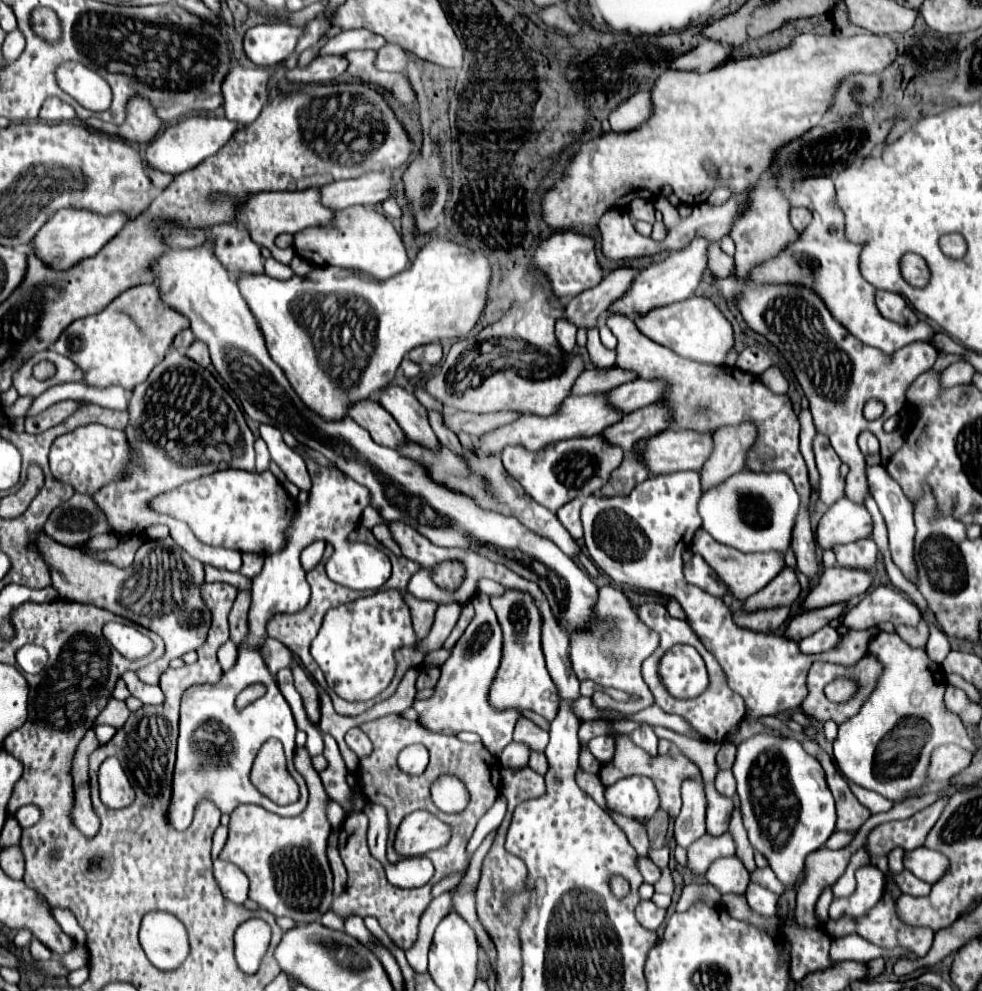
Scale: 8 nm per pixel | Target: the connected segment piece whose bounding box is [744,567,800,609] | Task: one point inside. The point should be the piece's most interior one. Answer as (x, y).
(782, 590)

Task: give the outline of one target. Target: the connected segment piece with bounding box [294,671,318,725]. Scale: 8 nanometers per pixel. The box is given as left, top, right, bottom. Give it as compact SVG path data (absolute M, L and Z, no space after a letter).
M294 671L294 685L296 685L298 693L302 695L308 719L314 725L318 725L318 689L316 689L316 685L306 675L306 671Z

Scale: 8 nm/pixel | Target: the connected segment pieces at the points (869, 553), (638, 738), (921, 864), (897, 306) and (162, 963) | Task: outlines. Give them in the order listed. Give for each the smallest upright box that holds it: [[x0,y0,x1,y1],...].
[[834,537,878,569],[628,723,658,755],[904,847,950,885],[876,291,918,323],[140,913,188,969]]

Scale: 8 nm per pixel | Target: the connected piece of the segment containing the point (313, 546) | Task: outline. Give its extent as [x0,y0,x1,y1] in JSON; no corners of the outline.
[302,541,324,571]

